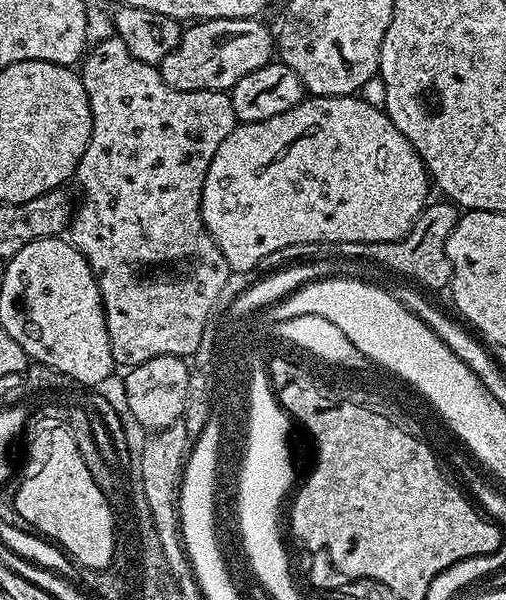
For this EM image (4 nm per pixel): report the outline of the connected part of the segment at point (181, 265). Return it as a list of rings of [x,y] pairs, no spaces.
[[[112,36],[105,41],[93,44],[79,62],[78,72],[82,87],[86,91],[86,99],[90,103],[92,130],[90,131],[90,143],[74,174],[74,181],[80,184],[80,205],[78,201],[70,218],[66,237],[72,242],[73,247],[84,256],[98,283],[98,291],[104,304],[106,327],[110,335],[112,360],[117,366],[131,367],[138,363],[146,363],[146,359],[154,359],[156,355],[191,358],[198,351],[202,337],[209,328],[208,320],[212,317],[212,308],[215,307],[216,300],[223,295],[224,288],[228,285],[228,277],[230,278],[230,270],[222,251],[218,249],[211,235],[204,230],[200,204],[210,159],[214,159],[214,151],[218,151],[222,139],[226,139],[226,135],[230,135],[230,131],[234,131],[238,124],[231,96],[224,91],[178,91],[174,87],[170,87],[162,79],[157,66],[147,65],[134,59],[134,55],[130,55],[126,43],[122,43],[122,39],[118,36]]]

